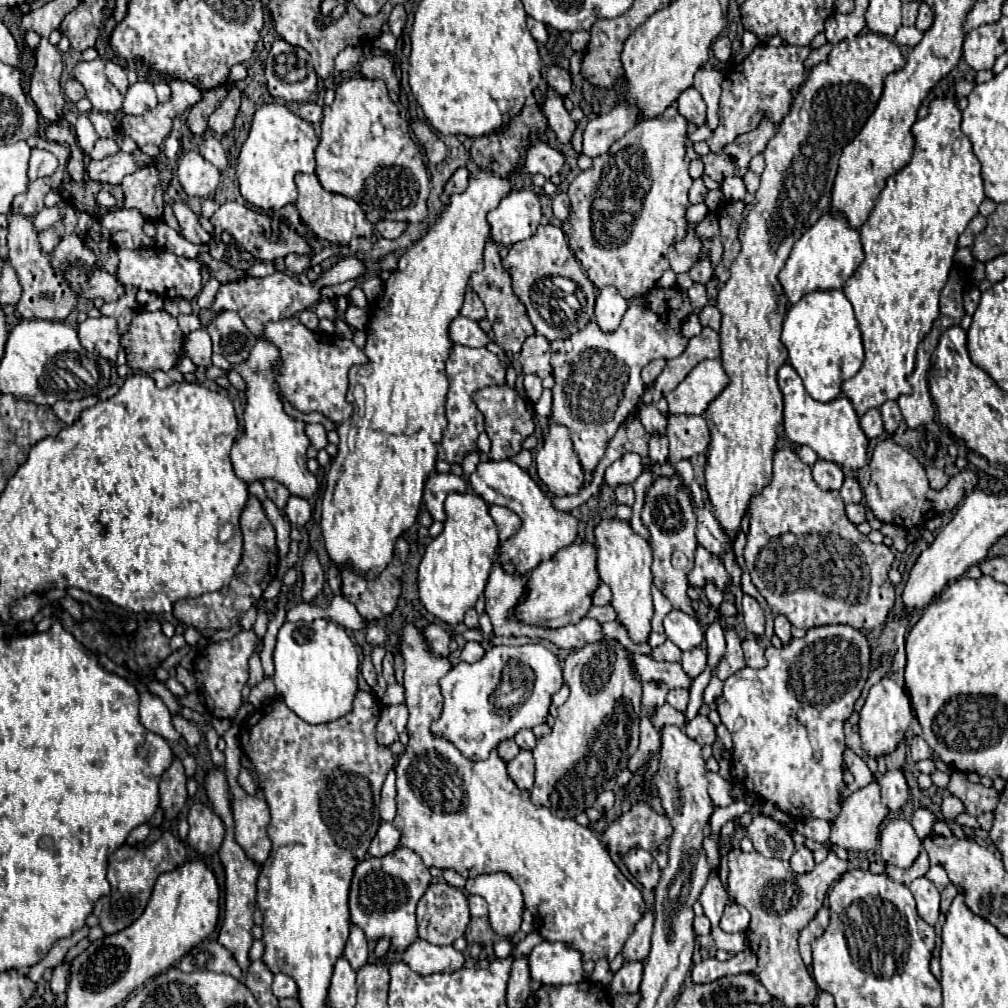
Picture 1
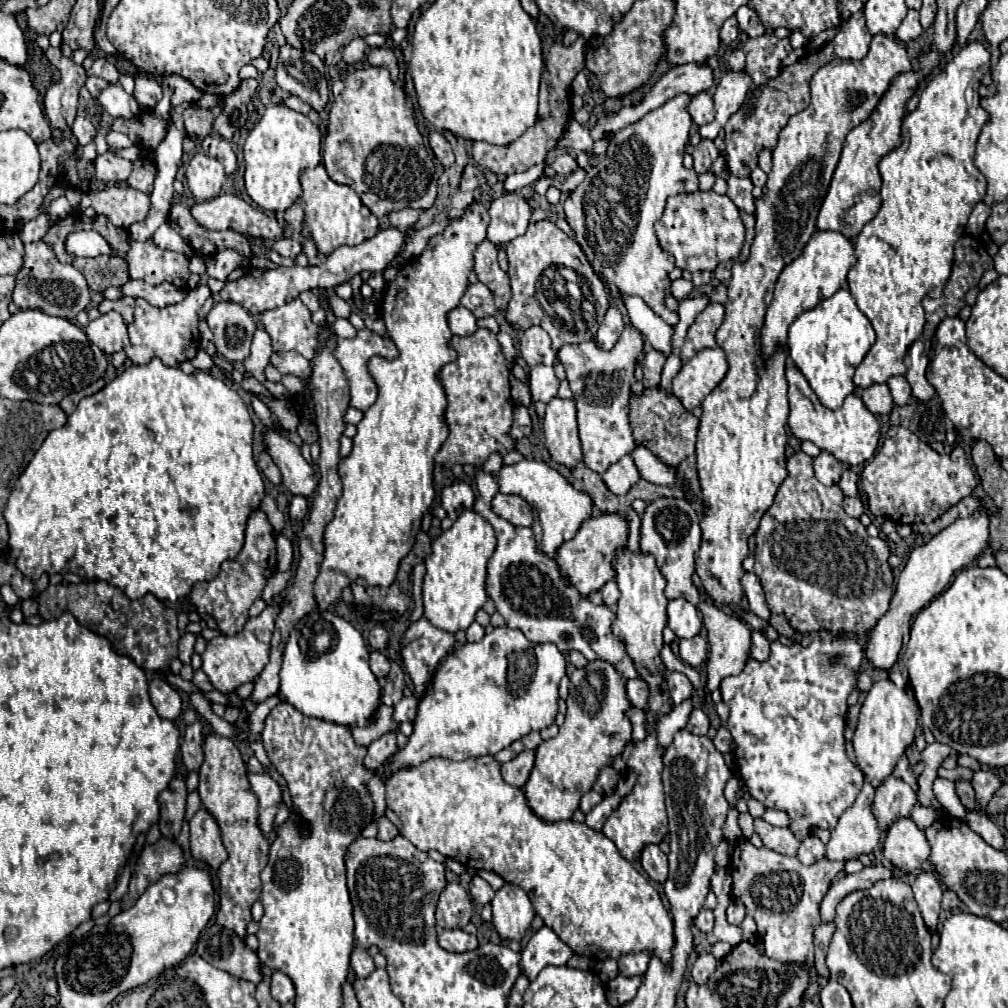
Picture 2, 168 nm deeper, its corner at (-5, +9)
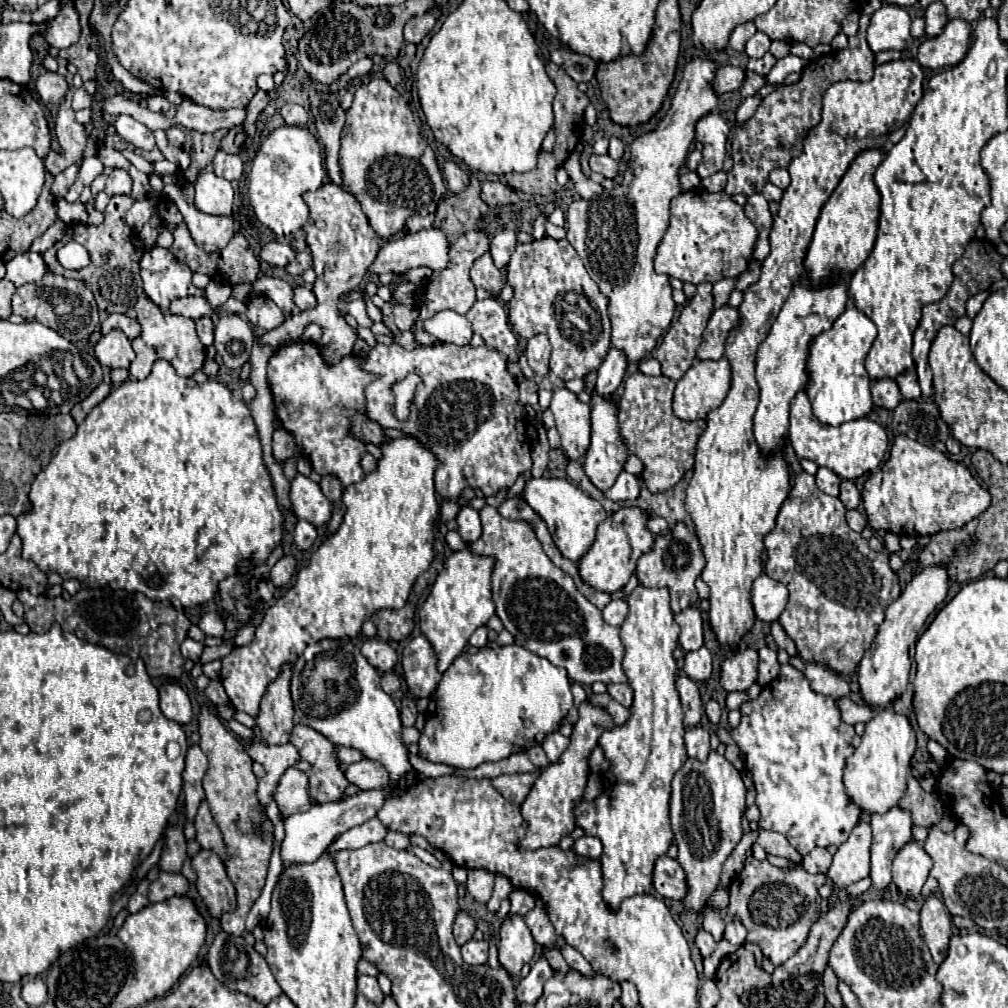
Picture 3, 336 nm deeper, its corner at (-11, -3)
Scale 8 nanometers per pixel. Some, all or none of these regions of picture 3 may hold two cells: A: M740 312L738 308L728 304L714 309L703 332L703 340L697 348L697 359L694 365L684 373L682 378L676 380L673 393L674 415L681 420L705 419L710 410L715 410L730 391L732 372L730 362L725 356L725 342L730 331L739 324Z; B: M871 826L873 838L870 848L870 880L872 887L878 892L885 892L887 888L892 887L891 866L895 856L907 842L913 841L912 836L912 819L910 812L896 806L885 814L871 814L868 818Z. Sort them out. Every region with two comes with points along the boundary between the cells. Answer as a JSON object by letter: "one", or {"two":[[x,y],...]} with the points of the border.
{"A":{"two":[[724,354],[718,359],[697,359]]},"B":"one"}

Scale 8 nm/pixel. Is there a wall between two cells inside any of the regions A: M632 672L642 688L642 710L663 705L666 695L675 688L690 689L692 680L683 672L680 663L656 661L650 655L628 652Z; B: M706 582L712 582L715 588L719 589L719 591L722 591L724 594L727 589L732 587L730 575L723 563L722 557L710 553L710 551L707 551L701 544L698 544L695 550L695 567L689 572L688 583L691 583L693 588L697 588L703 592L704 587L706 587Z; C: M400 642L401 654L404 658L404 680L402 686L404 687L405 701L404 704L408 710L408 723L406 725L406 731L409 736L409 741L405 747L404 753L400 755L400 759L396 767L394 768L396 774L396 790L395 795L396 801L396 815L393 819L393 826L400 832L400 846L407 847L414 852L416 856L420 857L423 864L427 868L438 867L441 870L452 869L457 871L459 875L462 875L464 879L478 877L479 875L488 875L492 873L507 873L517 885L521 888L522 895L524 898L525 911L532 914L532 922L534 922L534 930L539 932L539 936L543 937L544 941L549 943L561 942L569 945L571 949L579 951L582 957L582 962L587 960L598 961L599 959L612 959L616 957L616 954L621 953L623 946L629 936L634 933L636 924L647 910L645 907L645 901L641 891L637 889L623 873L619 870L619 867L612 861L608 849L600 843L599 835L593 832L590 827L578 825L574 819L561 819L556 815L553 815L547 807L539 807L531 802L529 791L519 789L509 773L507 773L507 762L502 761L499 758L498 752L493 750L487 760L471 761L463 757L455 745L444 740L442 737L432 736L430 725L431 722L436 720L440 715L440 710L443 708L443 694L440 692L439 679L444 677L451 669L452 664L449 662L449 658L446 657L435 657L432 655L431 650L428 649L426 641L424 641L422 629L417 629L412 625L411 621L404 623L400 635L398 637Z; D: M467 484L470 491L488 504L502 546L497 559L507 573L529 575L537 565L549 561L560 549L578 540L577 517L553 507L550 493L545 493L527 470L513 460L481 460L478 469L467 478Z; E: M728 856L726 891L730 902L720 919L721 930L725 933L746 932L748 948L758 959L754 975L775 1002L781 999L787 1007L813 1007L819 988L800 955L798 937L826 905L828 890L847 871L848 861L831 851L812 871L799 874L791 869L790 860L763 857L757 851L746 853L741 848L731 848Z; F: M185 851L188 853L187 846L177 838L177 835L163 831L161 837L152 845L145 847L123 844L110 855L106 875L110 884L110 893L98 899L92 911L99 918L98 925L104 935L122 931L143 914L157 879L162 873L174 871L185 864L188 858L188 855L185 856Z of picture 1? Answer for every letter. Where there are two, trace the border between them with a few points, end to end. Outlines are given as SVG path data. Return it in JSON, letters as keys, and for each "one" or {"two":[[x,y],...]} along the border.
{"A":"one","B":"one","C":"one","D":{"two":[[488,504],[501,504],[510,508],[521,521],[514,535],[501,543]]},"E":{"two":[[730,902],[740,904],[748,912],[749,923],[746,931]]},"F":"one"}

